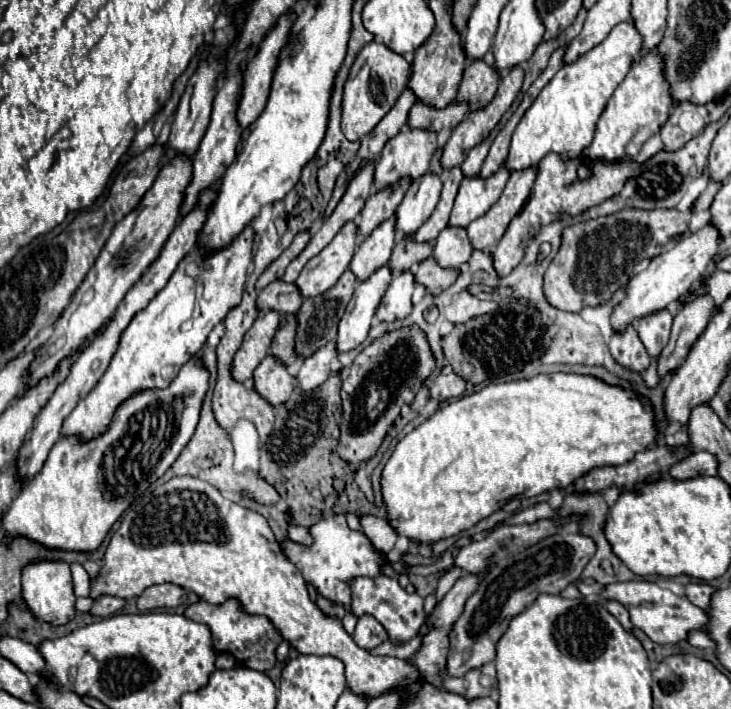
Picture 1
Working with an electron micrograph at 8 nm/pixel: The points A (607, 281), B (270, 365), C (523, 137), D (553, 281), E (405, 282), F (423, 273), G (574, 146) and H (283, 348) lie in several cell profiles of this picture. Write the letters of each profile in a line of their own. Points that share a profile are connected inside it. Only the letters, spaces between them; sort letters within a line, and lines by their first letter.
A D
B
C G
E
F
H

